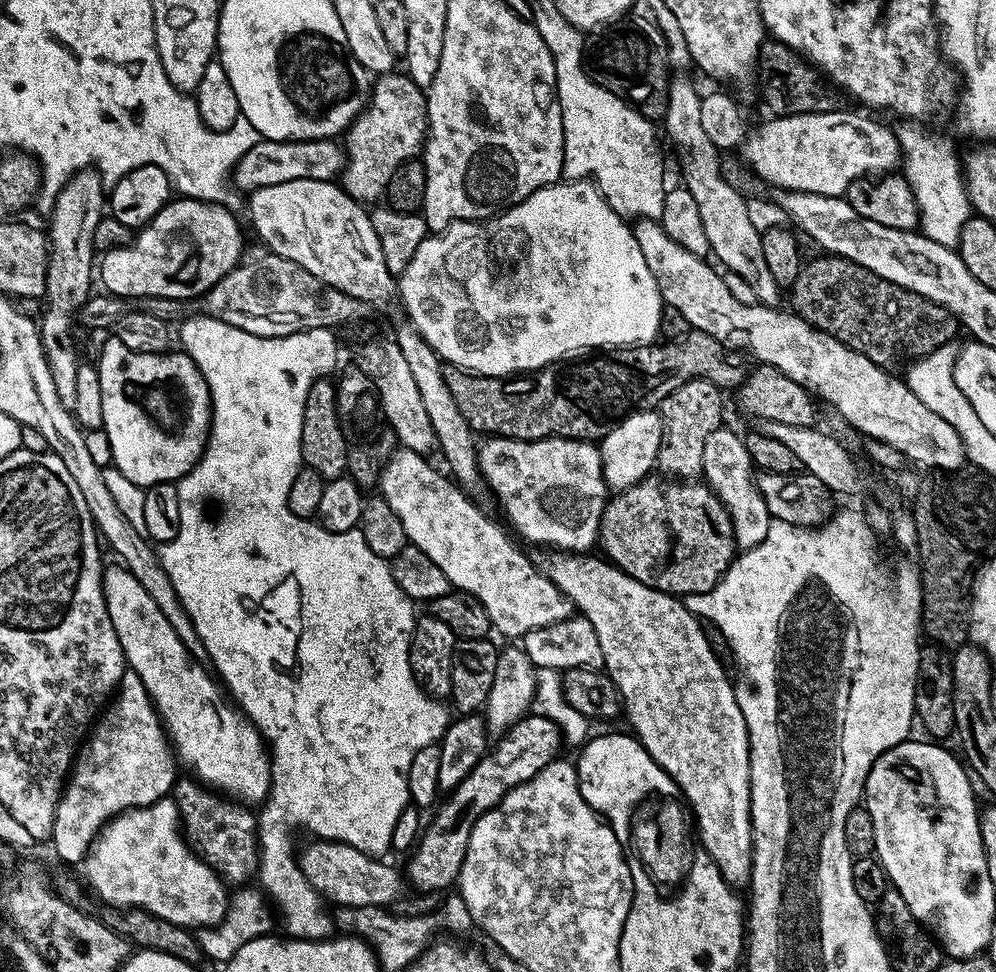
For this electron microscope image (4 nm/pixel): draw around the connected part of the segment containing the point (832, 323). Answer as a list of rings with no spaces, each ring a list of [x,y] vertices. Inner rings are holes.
[[[820,254],[817,260],[803,265],[798,278],[792,283],[791,307],[796,315],[808,324],[815,324],[819,332],[838,338],[843,344],[848,344],[855,352],[866,354],[875,364],[892,366],[899,360],[911,362],[919,357],[938,350],[943,344],[953,343],[956,332],[961,331],[960,322],[956,316],[946,310],[946,306],[930,302],[922,298],[922,294],[914,294],[902,286],[894,286],[894,282],[886,282],[878,274],[858,266],[841,256]]]

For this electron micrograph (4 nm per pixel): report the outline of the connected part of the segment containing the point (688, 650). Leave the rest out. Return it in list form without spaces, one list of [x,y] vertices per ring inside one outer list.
[[[552,550],[544,556],[541,560],[538,560],[538,567],[543,572],[544,576],[553,581],[556,584],[557,589],[562,595],[566,595],[572,600],[573,605],[582,613],[585,620],[590,622],[590,626],[594,626],[594,634],[598,634],[598,646],[602,646],[602,658],[604,659],[603,671],[607,672],[608,677],[614,682],[614,686],[620,692],[620,698],[622,701],[622,712],[626,717],[628,715],[628,720],[632,723],[631,731],[634,733],[637,740],[639,740],[640,745],[643,746],[650,754],[650,758],[654,758],[654,762],[658,762],[658,766],[662,766],[662,770],[666,770],[666,774],[670,774],[673,785],[681,792],[682,795],[688,799],[687,807],[690,809],[692,807],[692,812],[696,815],[696,828],[700,831],[700,845],[699,847],[710,854],[710,858],[714,858],[714,862],[718,866],[720,873],[726,878],[726,882],[731,884],[733,889],[740,890],[740,887],[747,885],[752,879],[752,815],[750,814],[750,742],[748,741],[748,731],[746,730],[746,718],[742,718],[742,710],[738,706],[738,698],[736,697],[736,688],[734,684],[728,681],[728,676],[724,673],[724,668],[720,665],[720,660],[716,657],[716,652],[712,649],[712,644],[708,641],[708,636],[703,632],[700,627],[702,627],[701,621],[697,617],[693,616],[692,611],[684,605],[683,599],[671,596],[669,592],[659,592],[654,590],[650,586],[646,586],[642,582],[638,582],[634,578],[630,578],[630,574],[626,574],[621,568],[616,567],[615,564],[609,562],[607,559],[599,558],[600,560],[595,560],[592,554],[573,554],[571,552],[566,552],[563,550]]]

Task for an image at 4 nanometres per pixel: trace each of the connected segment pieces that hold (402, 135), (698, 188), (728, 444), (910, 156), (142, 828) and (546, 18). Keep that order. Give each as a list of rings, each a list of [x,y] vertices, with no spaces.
[[[400,70],[377,75],[364,111],[352,121],[342,140],[346,153],[342,173],[344,191],[364,206],[379,196],[381,199],[391,175],[407,160],[421,155],[427,135],[428,97],[425,89],[419,88]]]
[[[673,79],[668,85],[668,109],[662,117],[662,124],[668,127],[668,136],[681,148],[684,153],[680,156],[680,168],[684,171],[683,187],[690,190],[694,197],[694,202],[698,202],[698,210],[702,214],[702,226],[706,229],[706,238],[711,255],[717,256],[725,265],[727,271],[738,274],[745,280],[756,295],[757,301],[769,306],[779,305],[781,302],[780,295],[782,289],[778,282],[774,282],[774,277],[770,275],[770,270],[766,267],[766,257],[762,255],[762,242],[760,241],[760,232],[750,222],[750,210],[748,209],[748,200],[743,196],[734,185],[728,184],[724,177],[724,168],[720,165],[721,149],[710,142],[710,138],[702,127],[702,102],[700,101],[701,93],[696,92],[696,88],[688,80]]]
[[[727,426],[716,428],[714,434],[706,438],[706,450],[702,450],[702,466],[703,479],[730,514],[737,549],[747,550],[758,546],[758,542],[766,538],[766,530],[772,525],[773,519],[766,510],[764,495],[756,489],[754,465],[744,445],[744,436],[731,432]]]
[[[904,122],[901,128],[895,129],[896,141],[900,143],[902,153],[902,175],[912,187],[912,193],[916,199],[916,205],[920,211],[919,231],[925,236],[934,238],[934,242],[942,242],[948,248],[956,248],[960,243],[960,236],[964,232],[964,227],[969,216],[973,215],[974,209],[968,201],[968,190],[962,171],[962,160],[952,149],[952,144],[948,140],[943,140],[940,136],[935,136],[932,132],[920,128],[919,123]]]
[[[172,798],[147,804],[144,808],[130,808],[109,820],[84,855],[83,868],[82,880],[87,891],[91,895],[93,892],[102,903],[108,904],[104,906],[112,910],[141,908],[158,918],[166,918],[166,922],[174,922],[189,930],[199,930],[218,923],[228,909],[230,892],[225,881],[221,880],[220,875],[202,856],[193,852],[192,845],[184,839],[180,812]]]
[[[555,2],[532,4],[531,21],[536,25],[542,42],[554,58],[556,71],[556,97],[562,110],[564,127],[564,174],[565,181],[591,178],[603,194],[604,199],[619,216],[642,220],[659,220],[662,214],[662,202],[666,191],[664,184],[664,160],[660,157],[660,148],[656,145],[656,127],[647,120],[637,108],[627,104],[622,98],[610,94],[602,86],[595,84],[586,71],[586,40],[581,29],[573,26],[558,10]]]

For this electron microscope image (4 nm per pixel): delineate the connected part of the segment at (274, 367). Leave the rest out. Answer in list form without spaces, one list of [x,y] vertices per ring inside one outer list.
[[[205,314],[190,317],[189,320],[181,326],[179,347],[198,366],[198,370],[202,374],[202,378],[206,378],[206,386],[210,390],[210,398],[212,399],[212,429],[208,435],[208,444],[204,447],[202,458],[188,471],[183,479],[177,481],[176,484],[179,498],[179,532],[174,539],[163,545],[158,552],[160,565],[166,570],[170,582],[178,594],[180,605],[186,610],[186,614],[192,620],[192,625],[198,634],[198,638],[202,642],[202,646],[208,651],[208,660],[214,669],[215,675],[222,681],[223,687],[227,689],[230,696],[230,691],[232,691],[233,697],[231,696],[231,699],[235,701],[240,711],[251,720],[253,726],[259,730],[260,735],[264,737],[267,747],[270,749],[270,759],[272,761],[272,790],[268,793],[266,803],[258,812],[258,831],[260,833],[260,867],[258,869],[258,881],[260,880],[261,885],[259,884],[259,887],[262,889],[265,897],[270,901],[271,907],[278,913],[279,927],[280,924],[284,927],[283,935],[293,940],[317,939],[317,936],[323,933],[321,931],[324,928],[324,912],[320,909],[320,904],[322,905],[320,893],[317,892],[314,886],[310,886],[310,882],[304,877],[300,869],[298,848],[292,845],[292,831],[294,831],[295,828],[305,828],[306,831],[313,832],[311,834],[313,837],[322,840],[337,840],[340,844],[349,844],[358,850],[362,850],[367,856],[383,857],[385,855],[383,852],[392,844],[392,835],[396,832],[396,823],[399,822],[400,815],[404,812],[404,807],[409,807],[410,804],[408,798],[408,771],[410,770],[410,762],[414,762],[414,754],[418,754],[418,750],[422,750],[422,746],[430,746],[431,744],[437,743],[448,729],[450,723],[450,715],[448,716],[448,712],[450,713],[449,705],[445,703],[443,699],[428,695],[423,686],[414,678],[414,674],[410,670],[410,638],[412,637],[412,631],[414,630],[418,616],[417,613],[412,613],[412,608],[414,608],[413,601],[409,600],[408,595],[401,590],[398,586],[398,582],[394,582],[391,563],[389,563],[385,557],[374,554],[374,550],[370,550],[370,546],[366,546],[364,535],[360,533],[359,530],[349,532],[346,538],[338,538],[336,534],[324,528],[323,525],[315,519],[296,517],[288,508],[288,495],[295,482],[295,476],[302,467],[302,414],[306,406],[306,394],[315,380],[327,377],[329,374],[332,374],[328,372],[332,372],[336,368],[336,340],[332,335],[333,333],[329,331],[329,329],[320,328],[310,329],[308,332],[294,333],[288,337],[256,337],[251,336],[250,333],[244,333],[234,326],[227,325],[226,322],[222,320],[216,320]]]

